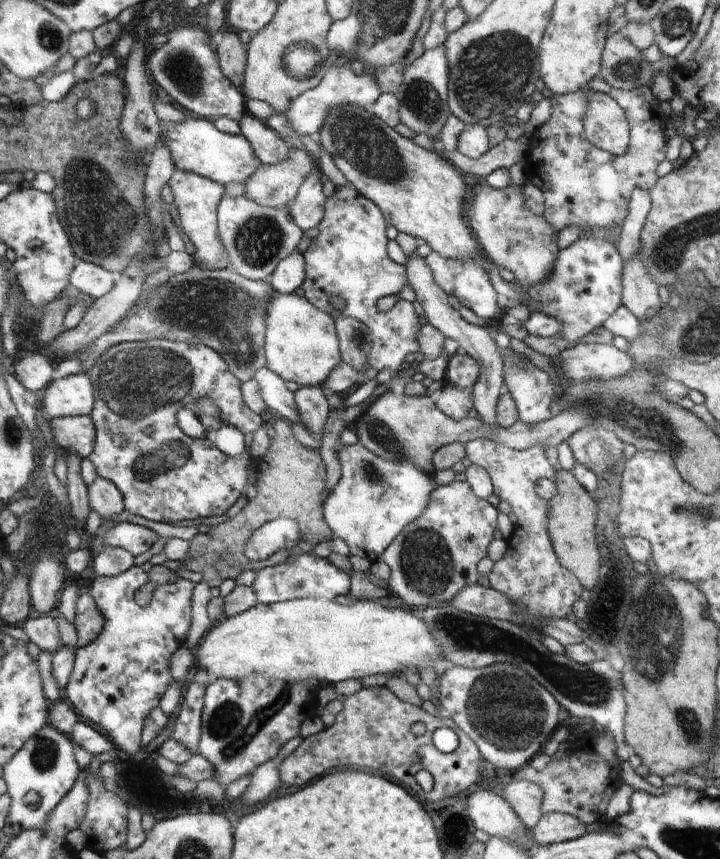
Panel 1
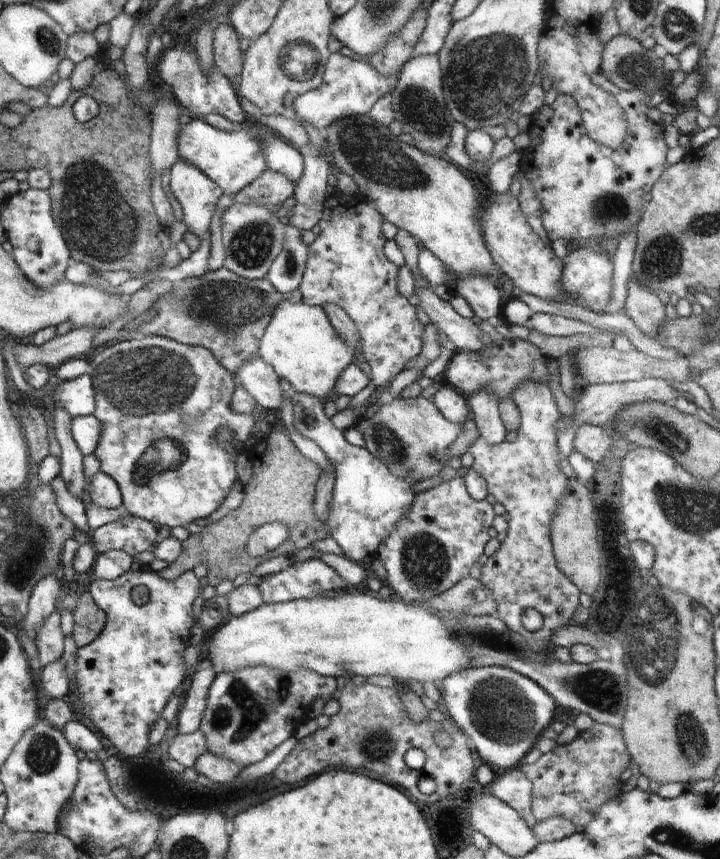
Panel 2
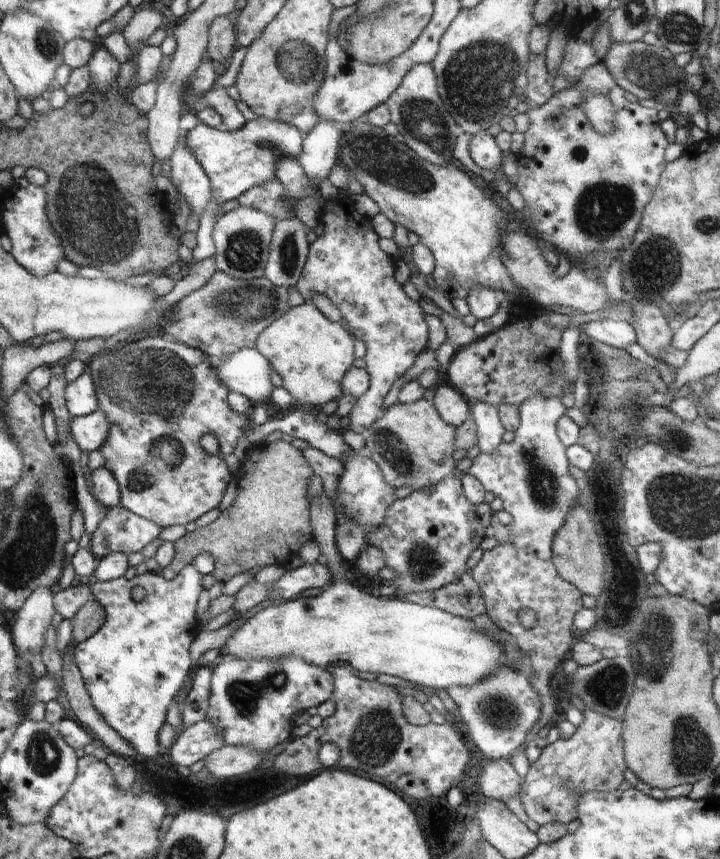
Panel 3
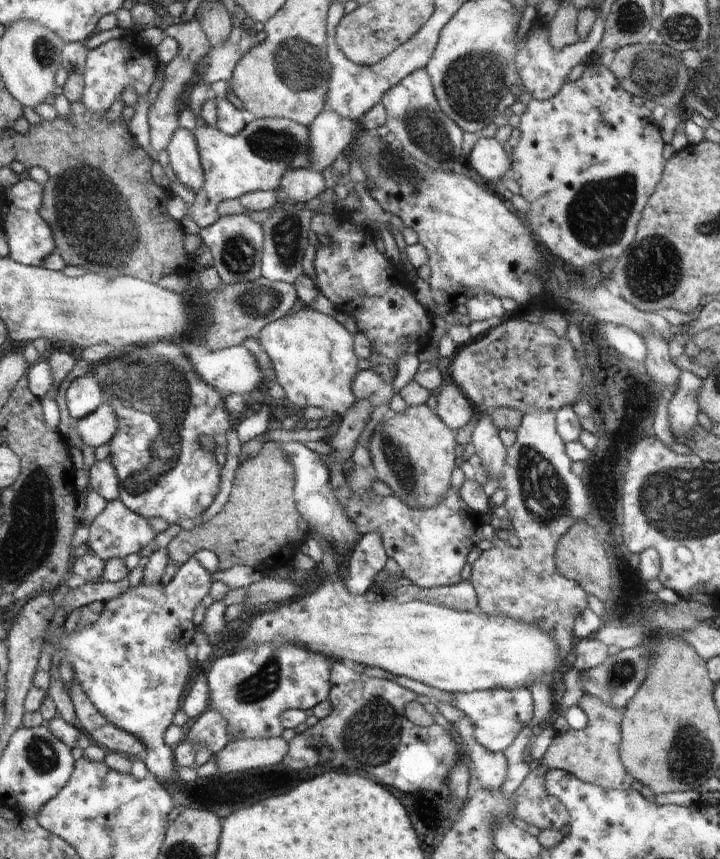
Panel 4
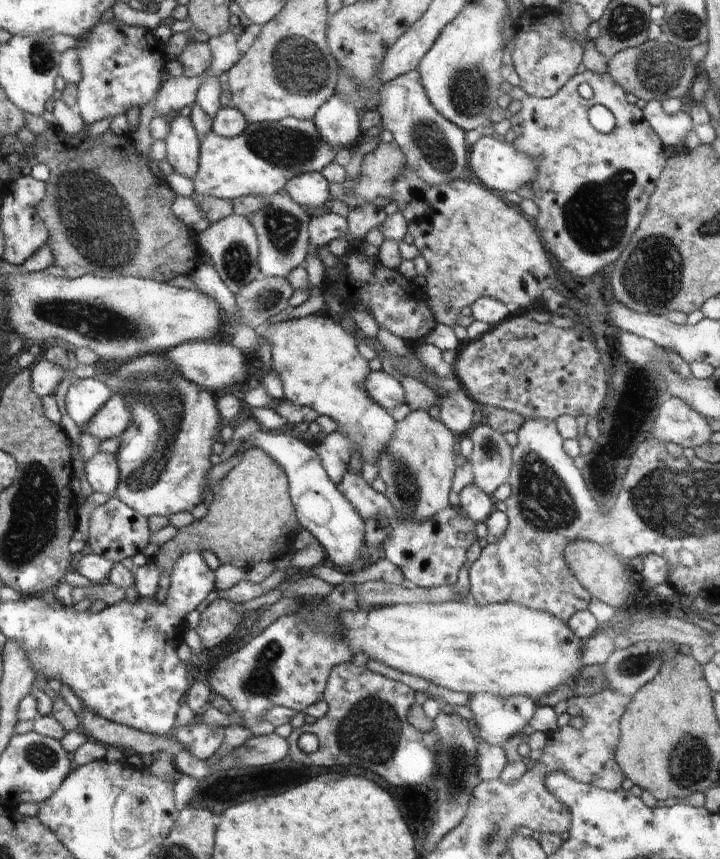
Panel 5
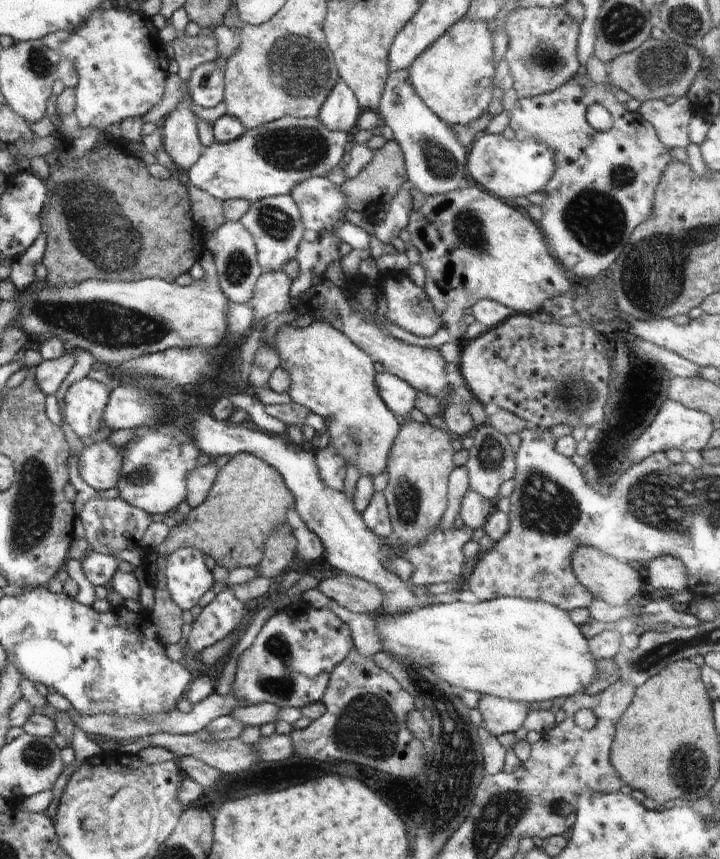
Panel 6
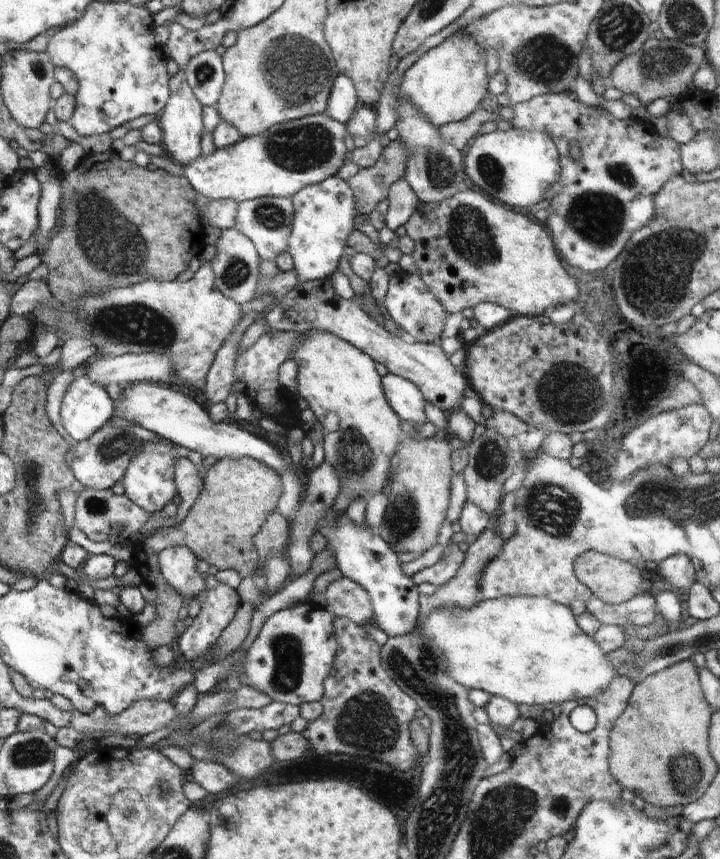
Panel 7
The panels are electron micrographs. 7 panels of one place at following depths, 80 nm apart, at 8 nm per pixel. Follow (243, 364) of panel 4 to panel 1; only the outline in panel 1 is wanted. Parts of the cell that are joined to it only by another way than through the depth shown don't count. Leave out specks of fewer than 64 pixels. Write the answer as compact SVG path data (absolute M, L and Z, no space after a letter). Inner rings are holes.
M266 366L258 368L252 380L258 384L260 396L268 406L269 414L289 422L298 423L298 408L294 404L294 393L286 387L286 382Z

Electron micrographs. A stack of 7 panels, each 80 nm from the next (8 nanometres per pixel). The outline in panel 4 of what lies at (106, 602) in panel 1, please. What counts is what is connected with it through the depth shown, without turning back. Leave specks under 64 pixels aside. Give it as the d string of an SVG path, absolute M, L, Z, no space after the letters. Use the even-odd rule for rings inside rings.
M193 556L187 558L178 567L169 584L144 584L129 587L122 596L116 596L104 603L100 618L90 626L76 624L74 630L68 630L66 621L57 627L46 626L44 644L52 644L53 662L59 664L68 662L74 672L74 681L84 690L86 698L99 714L114 726L138 736L146 746L146 758L143 761L148 768L148 774L170 782L174 772L178 770L175 764L174 750L166 746L164 734L172 725L172 716L180 708L180 698L184 692L186 672L190 670L190 662L186 660L186 644L192 642L194 636L194 608L202 602L202 598L210 590L210 574L196 562Z

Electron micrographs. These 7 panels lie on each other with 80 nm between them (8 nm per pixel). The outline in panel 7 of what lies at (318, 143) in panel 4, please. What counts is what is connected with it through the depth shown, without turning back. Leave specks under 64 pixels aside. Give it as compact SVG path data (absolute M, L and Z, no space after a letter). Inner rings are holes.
M338 72L335 80L334 90L331 92L327 112L332 120L340 120L341 124L347 124L348 118L357 110L360 105L352 80Z

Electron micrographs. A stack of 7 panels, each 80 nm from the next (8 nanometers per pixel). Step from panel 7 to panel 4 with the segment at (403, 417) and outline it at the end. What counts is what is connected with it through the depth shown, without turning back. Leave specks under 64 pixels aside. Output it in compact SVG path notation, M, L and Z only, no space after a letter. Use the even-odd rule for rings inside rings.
M360 370L352 380L352 394L356 399L370 400L375 409L377 406L392 402L395 388L392 382L386 382L380 374L370 370Z

